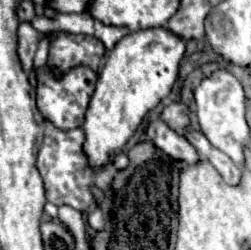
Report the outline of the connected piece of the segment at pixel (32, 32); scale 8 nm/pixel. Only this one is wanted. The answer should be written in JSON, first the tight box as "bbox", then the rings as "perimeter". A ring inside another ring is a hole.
{"bbox":[18,22,40,72],"perimeter":[[[20,22],[18,26],[18,56],[22,62],[22,68],[26,72],[32,70],[32,60],[38,48],[38,40],[40,40],[40,32],[30,24],[30,22]]]}

